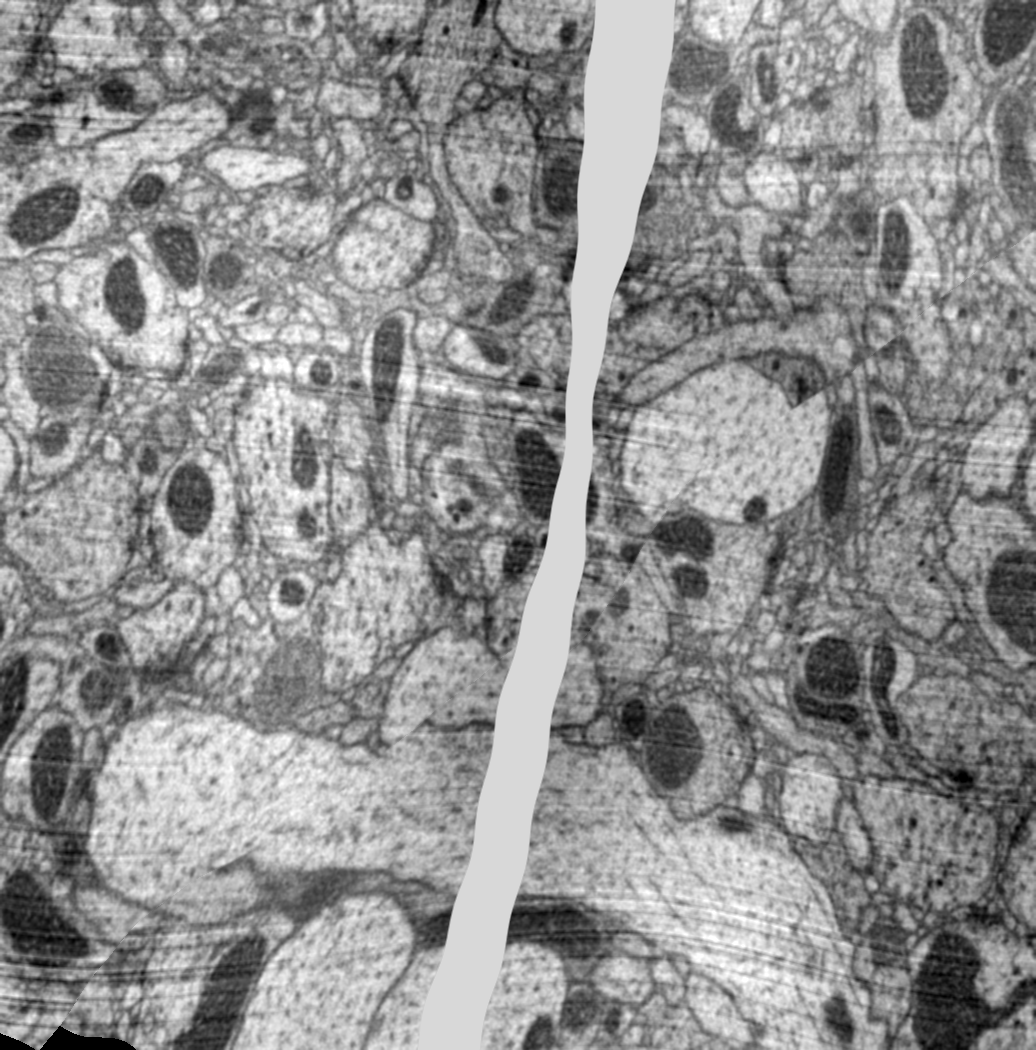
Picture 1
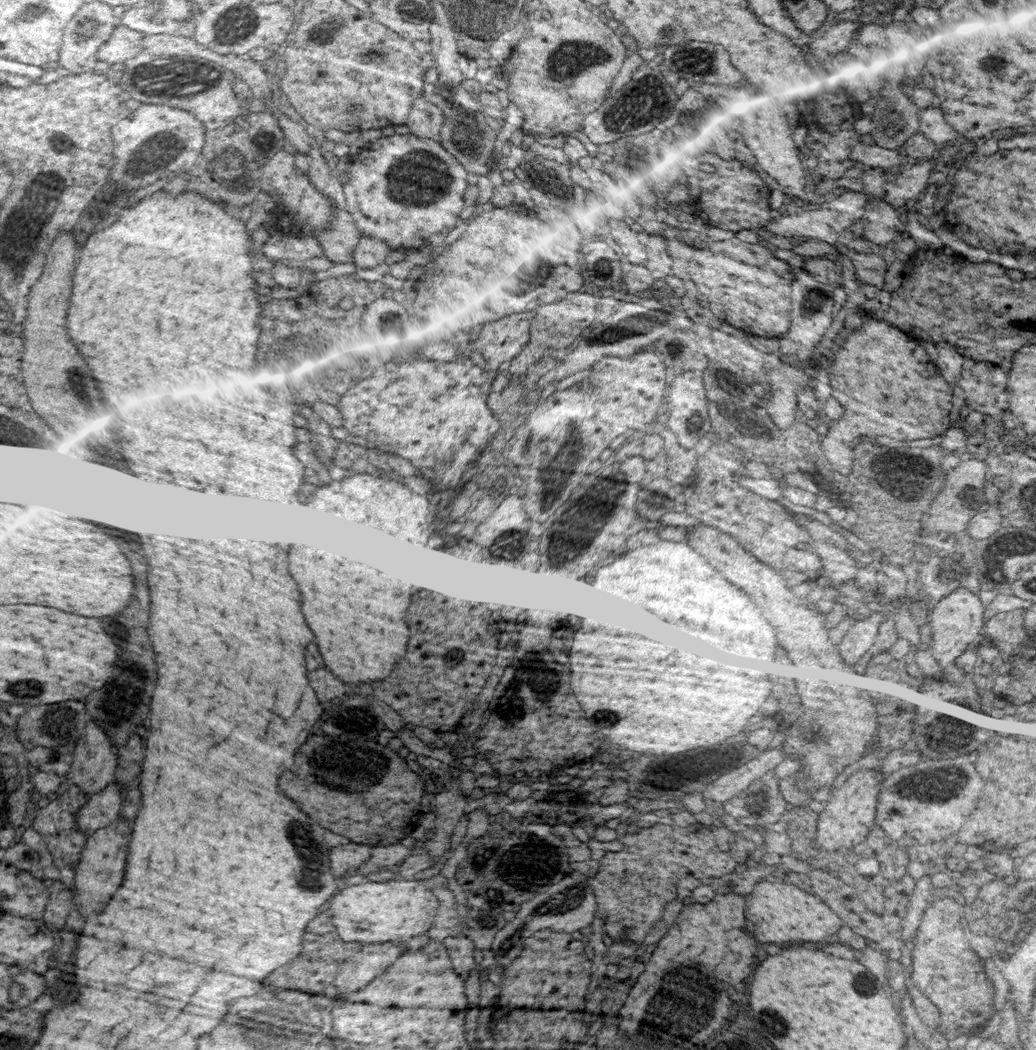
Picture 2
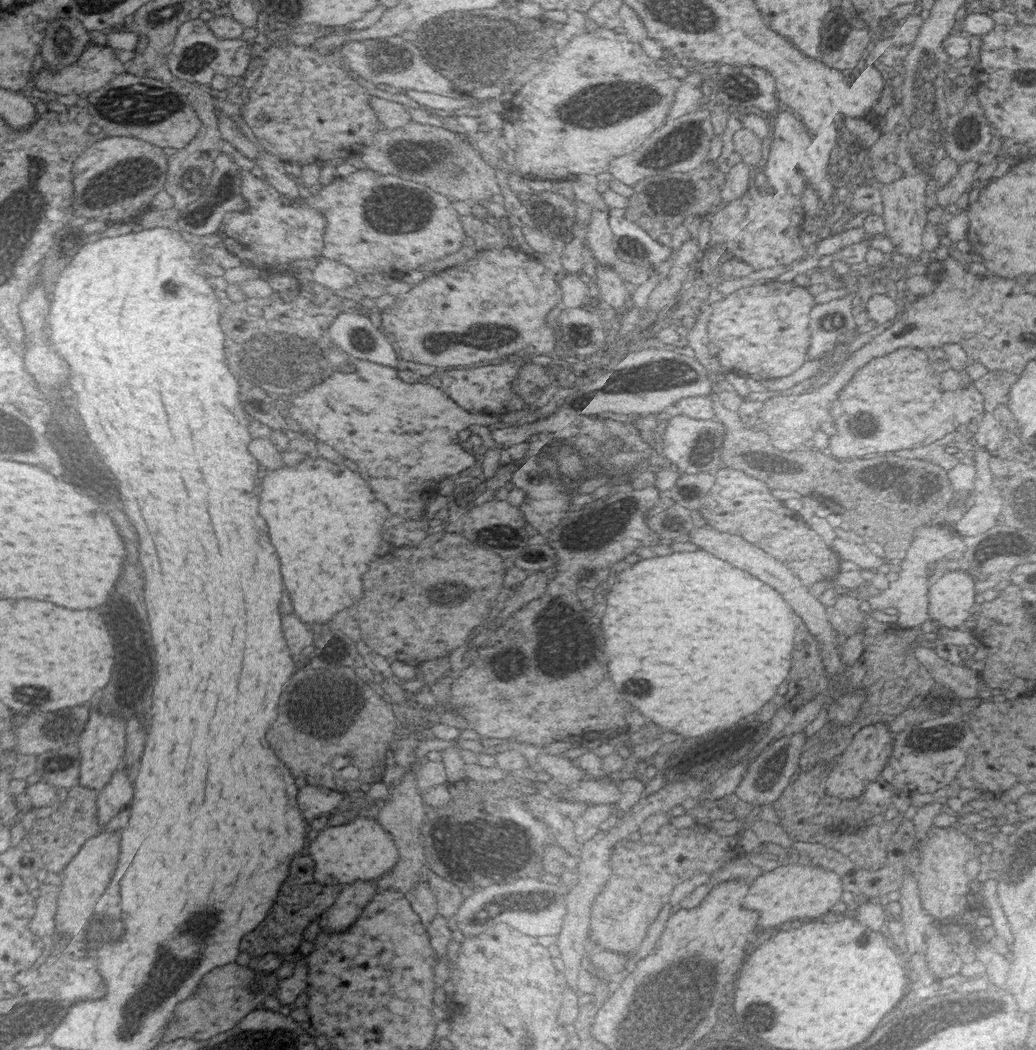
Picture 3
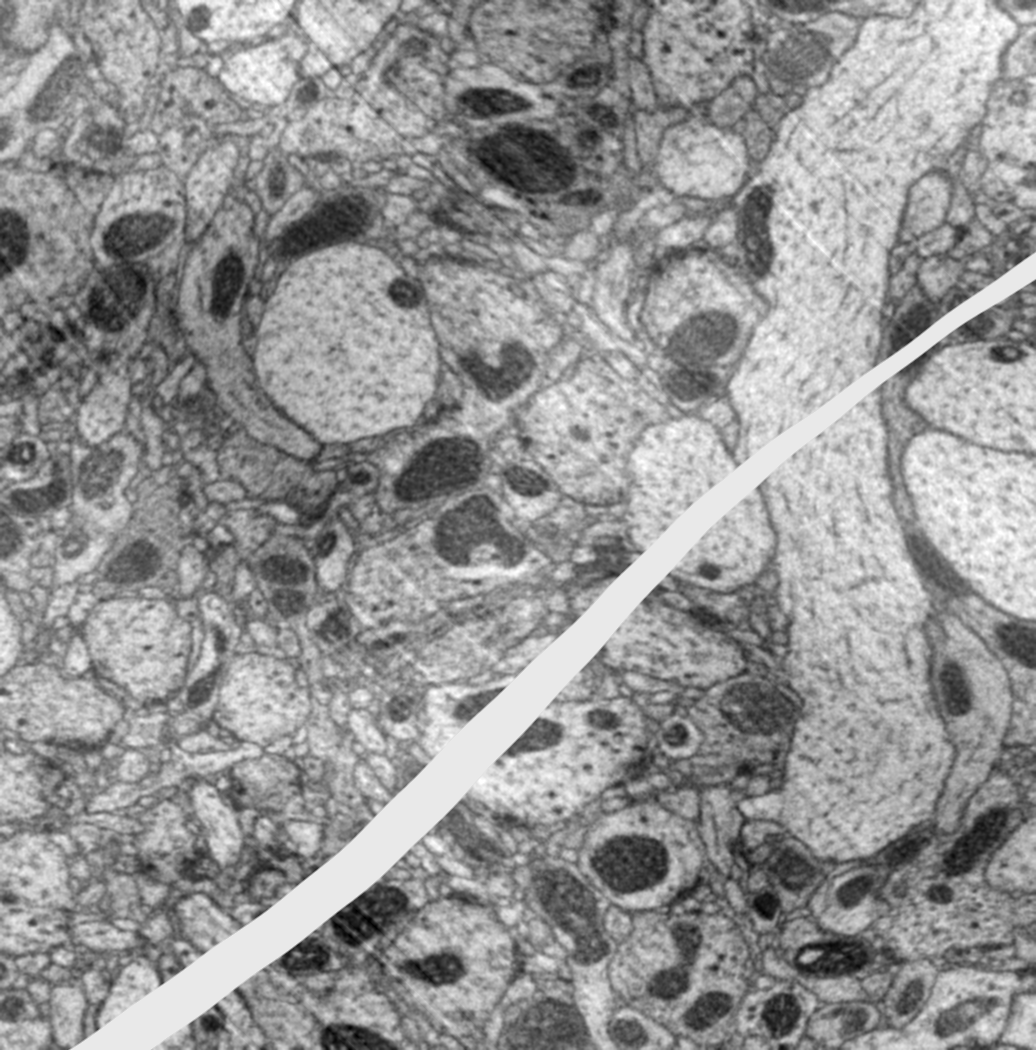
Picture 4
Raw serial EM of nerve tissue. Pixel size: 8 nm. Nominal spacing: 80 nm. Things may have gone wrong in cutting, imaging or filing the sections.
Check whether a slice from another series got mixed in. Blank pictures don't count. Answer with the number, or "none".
none

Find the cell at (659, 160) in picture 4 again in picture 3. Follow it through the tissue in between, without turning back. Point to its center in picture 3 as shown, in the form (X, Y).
(363, 851)

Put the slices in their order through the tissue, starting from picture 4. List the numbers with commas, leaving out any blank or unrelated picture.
4, 2, 1, 3

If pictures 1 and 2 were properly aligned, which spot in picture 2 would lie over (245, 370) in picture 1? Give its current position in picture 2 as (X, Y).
(555, 201)

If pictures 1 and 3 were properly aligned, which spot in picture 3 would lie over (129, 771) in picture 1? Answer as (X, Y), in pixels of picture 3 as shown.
(147, 253)

